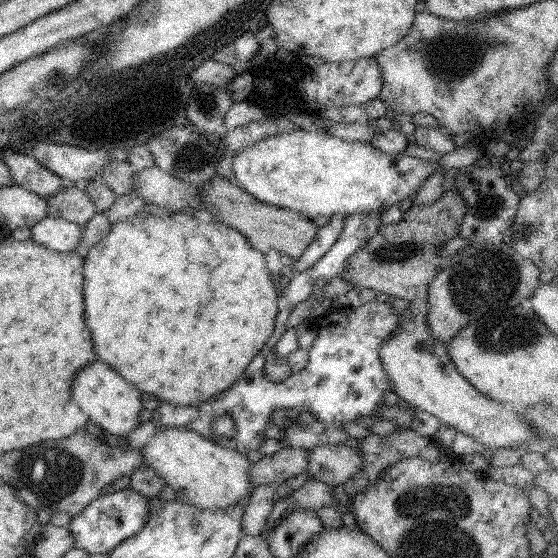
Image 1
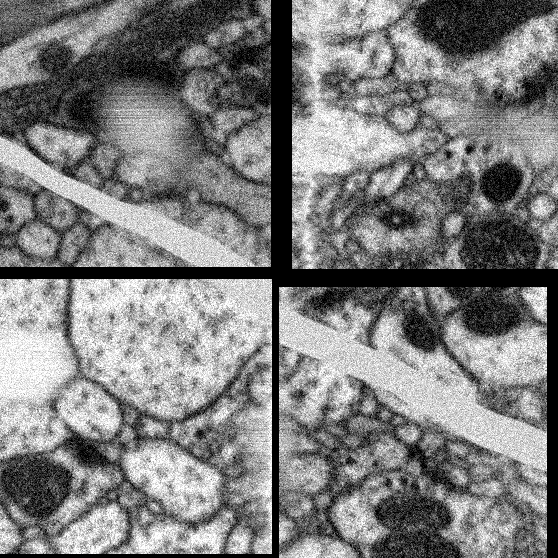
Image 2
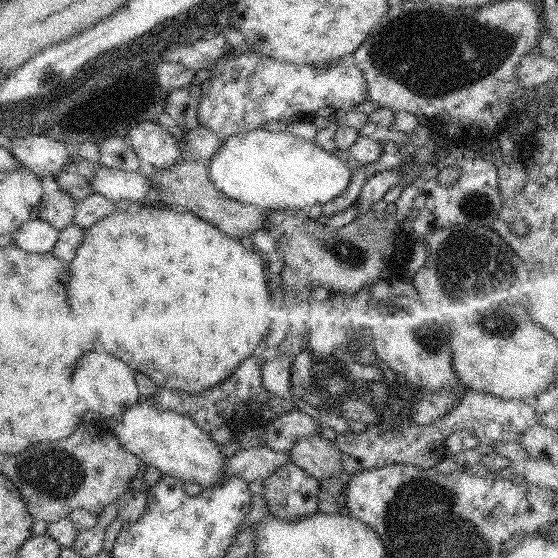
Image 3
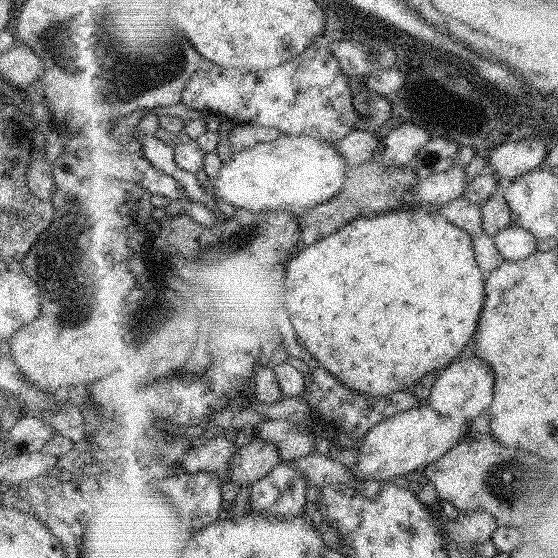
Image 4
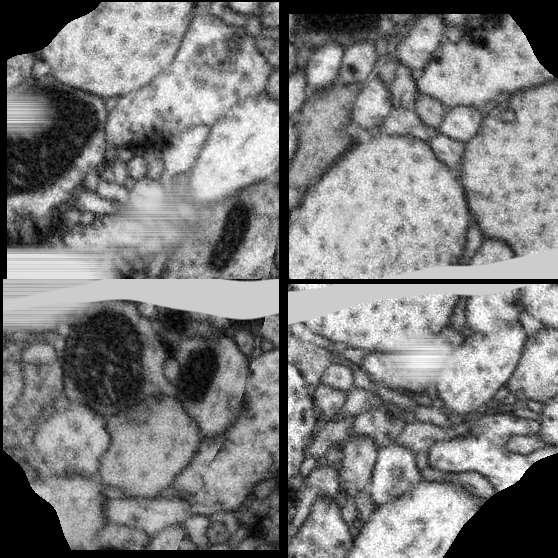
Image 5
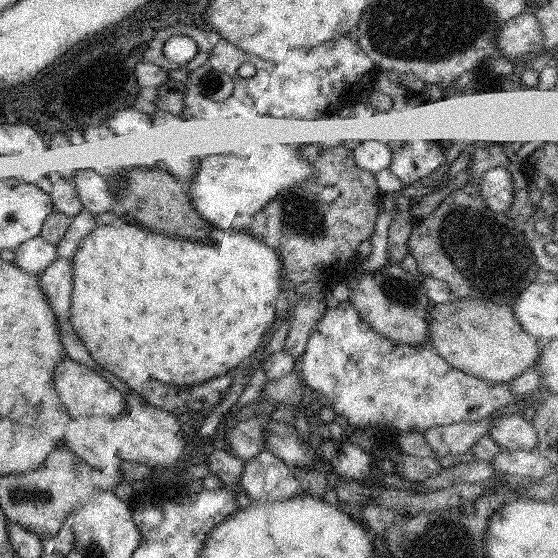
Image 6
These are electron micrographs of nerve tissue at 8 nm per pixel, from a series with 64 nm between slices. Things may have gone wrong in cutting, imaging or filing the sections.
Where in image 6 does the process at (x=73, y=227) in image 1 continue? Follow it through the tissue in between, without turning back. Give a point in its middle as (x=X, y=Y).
(x=33, y=256)

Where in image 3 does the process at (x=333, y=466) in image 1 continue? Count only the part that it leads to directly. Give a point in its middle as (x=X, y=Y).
(x=317, y=457)

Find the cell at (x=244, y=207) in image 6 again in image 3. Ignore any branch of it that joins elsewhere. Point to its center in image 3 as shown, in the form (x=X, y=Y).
(x=263, y=168)

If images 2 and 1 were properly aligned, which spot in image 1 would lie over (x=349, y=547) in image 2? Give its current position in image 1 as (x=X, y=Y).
(x=366, y=536)

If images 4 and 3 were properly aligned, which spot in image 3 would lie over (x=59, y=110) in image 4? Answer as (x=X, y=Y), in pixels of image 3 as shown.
(x=491, y=117)

